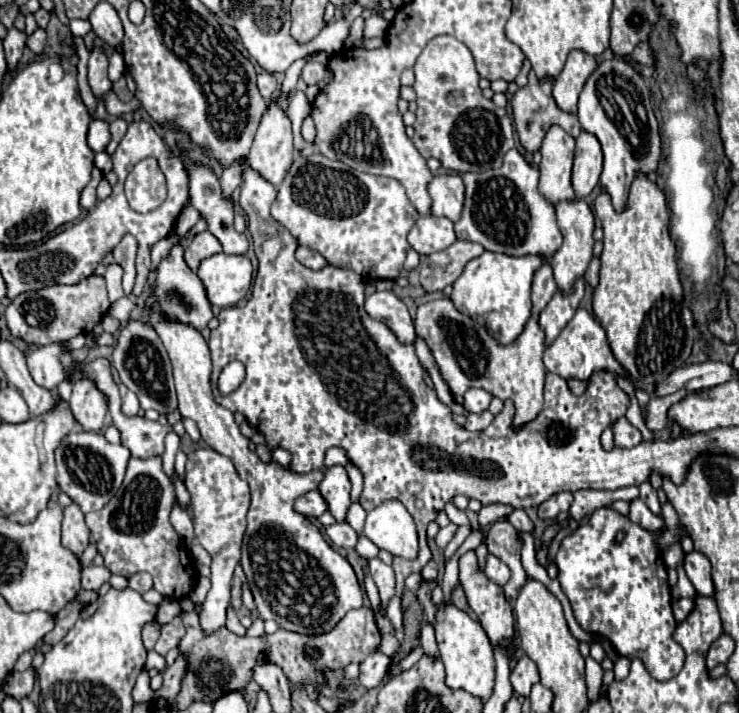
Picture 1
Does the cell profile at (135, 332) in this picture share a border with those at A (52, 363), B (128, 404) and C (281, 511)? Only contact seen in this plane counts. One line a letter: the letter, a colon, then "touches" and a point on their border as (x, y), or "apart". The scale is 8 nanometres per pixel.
A: apart
B: touches (133, 393)
C: touches (169, 359)

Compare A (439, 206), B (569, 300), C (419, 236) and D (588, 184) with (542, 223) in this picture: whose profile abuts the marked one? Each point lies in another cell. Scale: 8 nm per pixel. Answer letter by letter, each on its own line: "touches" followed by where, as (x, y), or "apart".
A: touches (464, 198)
B: apart
C: touches (454, 231)
D: apart

